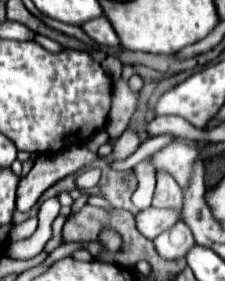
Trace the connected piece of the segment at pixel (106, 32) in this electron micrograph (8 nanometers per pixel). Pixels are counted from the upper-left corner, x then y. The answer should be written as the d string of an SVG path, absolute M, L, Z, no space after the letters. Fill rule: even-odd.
M95 17L95 19L91 19L91 21L87 21L87 23L83 23L83 27L81 27L93 41L97 41L97 43L101 43L101 45L119 45L119 37L115 35L115 31L113 31L113 27L111 27L111 23L107 21L107 17Z

